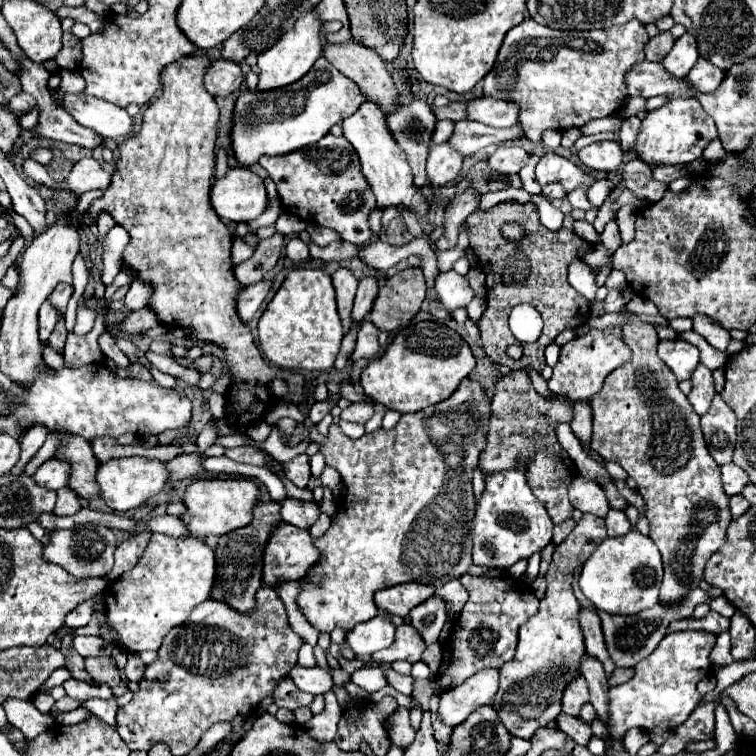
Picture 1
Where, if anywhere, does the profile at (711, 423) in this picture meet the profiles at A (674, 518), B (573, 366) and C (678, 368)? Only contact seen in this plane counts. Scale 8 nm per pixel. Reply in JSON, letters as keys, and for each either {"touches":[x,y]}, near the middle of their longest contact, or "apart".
{"A":{"touches":[705,443]},"B":"apart","C":"apart"}

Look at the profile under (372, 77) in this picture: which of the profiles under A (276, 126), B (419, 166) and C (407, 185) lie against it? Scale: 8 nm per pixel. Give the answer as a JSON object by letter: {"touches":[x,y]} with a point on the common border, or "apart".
{"A":{"touches":[345,75]},"B":{"touches":[393,109]},"C":{"touches":[376,104]}}

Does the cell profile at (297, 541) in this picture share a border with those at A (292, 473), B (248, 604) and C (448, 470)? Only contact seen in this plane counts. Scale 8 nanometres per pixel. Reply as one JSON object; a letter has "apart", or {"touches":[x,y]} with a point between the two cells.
{"A":"apart","B":{"touches":[264,552]},"C":{"touches":[307,570]}}

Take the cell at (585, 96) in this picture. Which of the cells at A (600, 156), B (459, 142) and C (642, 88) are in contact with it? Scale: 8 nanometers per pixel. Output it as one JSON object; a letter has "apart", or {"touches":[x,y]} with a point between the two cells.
{"A":"apart","B":{"touches":[521,128]},"C":{"touches":[625,74]}}

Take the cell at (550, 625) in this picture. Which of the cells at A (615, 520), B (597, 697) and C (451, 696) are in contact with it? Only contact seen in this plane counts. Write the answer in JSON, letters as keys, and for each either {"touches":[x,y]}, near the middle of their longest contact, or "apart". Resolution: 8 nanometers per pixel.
{"A":{"touches":[605,527]},"B":{"touches":[580,662]},"C":{"touches":[498,687]}}

